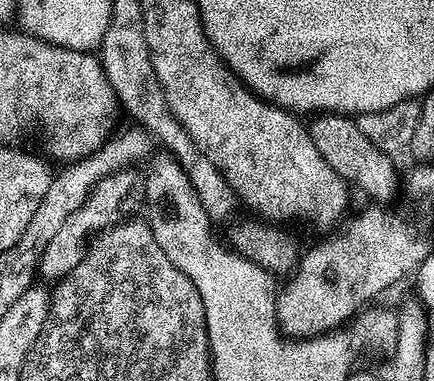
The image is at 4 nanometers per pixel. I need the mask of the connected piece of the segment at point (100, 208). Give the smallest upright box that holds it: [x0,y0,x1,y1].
[37,170,145,282]

